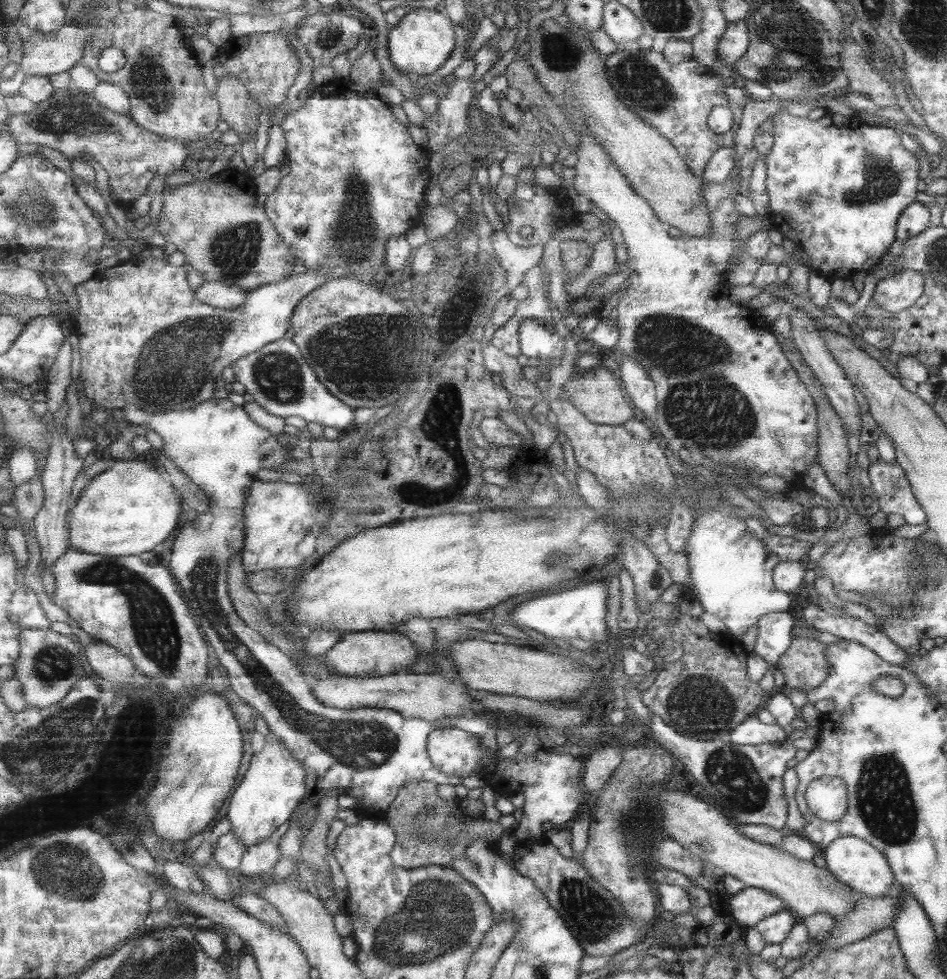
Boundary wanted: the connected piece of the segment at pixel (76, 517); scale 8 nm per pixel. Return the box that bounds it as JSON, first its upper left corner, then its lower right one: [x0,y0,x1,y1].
[69,455,186,557]

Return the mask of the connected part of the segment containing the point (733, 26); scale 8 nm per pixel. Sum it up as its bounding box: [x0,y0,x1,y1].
[719,20,750,66]

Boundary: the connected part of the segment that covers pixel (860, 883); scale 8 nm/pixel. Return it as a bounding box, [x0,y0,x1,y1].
[820,837,894,899]

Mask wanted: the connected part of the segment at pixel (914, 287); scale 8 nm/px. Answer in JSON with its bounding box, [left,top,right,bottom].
[871,270,925,314]

